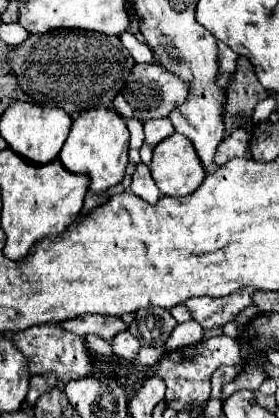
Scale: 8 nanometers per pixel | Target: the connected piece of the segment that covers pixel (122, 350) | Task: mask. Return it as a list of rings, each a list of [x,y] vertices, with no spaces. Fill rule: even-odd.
[[[128,330],[116,334],[116,338],[110,342],[110,346],[112,346],[116,356],[120,356],[120,358],[124,358],[128,362],[132,362],[136,358],[138,350],[140,350],[140,342]]]

